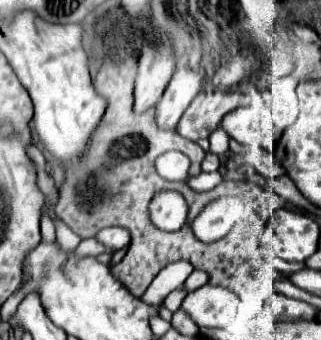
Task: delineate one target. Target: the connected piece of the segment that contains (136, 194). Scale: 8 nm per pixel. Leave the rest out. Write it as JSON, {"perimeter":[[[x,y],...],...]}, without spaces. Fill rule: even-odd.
{"perimeter":[[[110,54],[104,58],[98,76],[94,80],[96,92],[108,100],[108,110],[104,114],[104,122],[96,128],[96,134],[92,136],[92,146],[88,148],[88,158],[84,158],[84,166],[76,170],[76,174],[68,174],[66,182],[60,188],[60,200],[56,206],[58,218],[66,222],[80,238],[92,238],[106,226],[122,226],[128,228],[132,234],[130,248],[126,256],[112,266],[112,274],[138,298],[148,288],[148,284],[154,280],[154,276],[170,262],[176,260],[188,260],[194,268],[208,272],[210,284],[220,284],[226,288],[236,290],[238,286],[238,266],[244,264],[246,272],[254,272],[256,262],[244,262],[244,240],[246,236],[226,236],[220,242],[206,244],[200,242],[190,228],[182,228],[180,232],[164,232],[158,230],[152,220],[148,206],[152,198],[162,190],[176,190],[184,196],[184,200],[190,206],[190,218],[196,218],[206,204],[210,204],[216,196],[198,194],[186,186],[186,182],[170,182],[164,180],[156,168],[154,162],[160,154],[168,150],[184,152],[190,158],[190,176],[196,176],[202,172],[200,164],[206,156],[206,152],[192,140],[180,136],[176,130],[160,130],[156,124],[156,106],[138,114],[134,110],[134,80],[138,72],[138,58],[128,56],[120,62],[116,62]],[[110,186],[110,194],[108,194]],[[232,246],[236,248],[236,254],[232,254]],[[242,260],[242,262],[240,262]]]}

